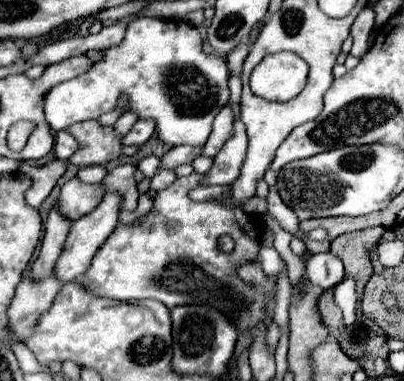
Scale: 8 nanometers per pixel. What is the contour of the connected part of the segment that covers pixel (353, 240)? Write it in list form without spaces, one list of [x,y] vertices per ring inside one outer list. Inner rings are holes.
[[[369,227],[365,231],[345,233],[331,243],[331,253],[341,257],[344,263],[345,278],[358,279],[366,276],[370,279],[373,267],[367,257],[367,251],[369,247],[375,247],[379,243],[383,231],[383,227]]]

